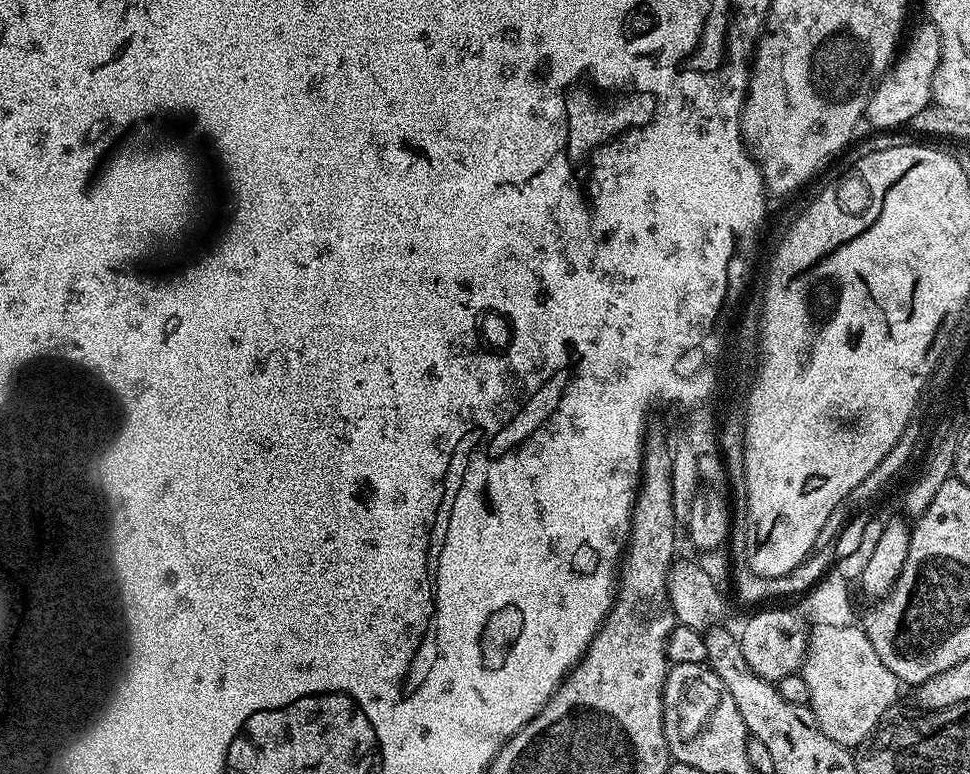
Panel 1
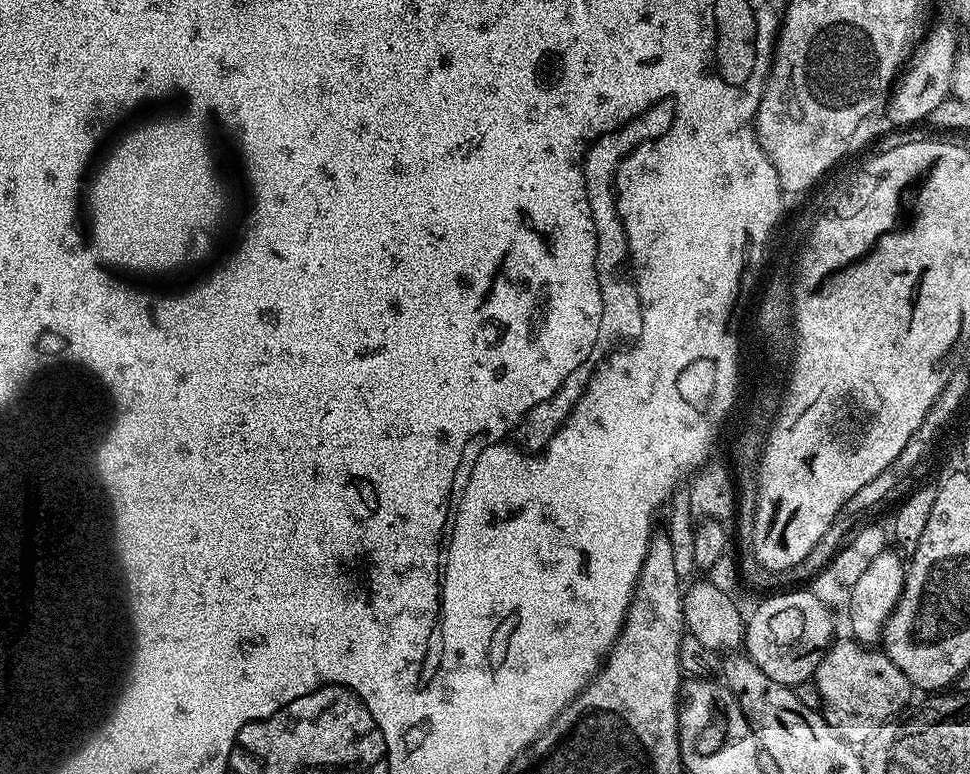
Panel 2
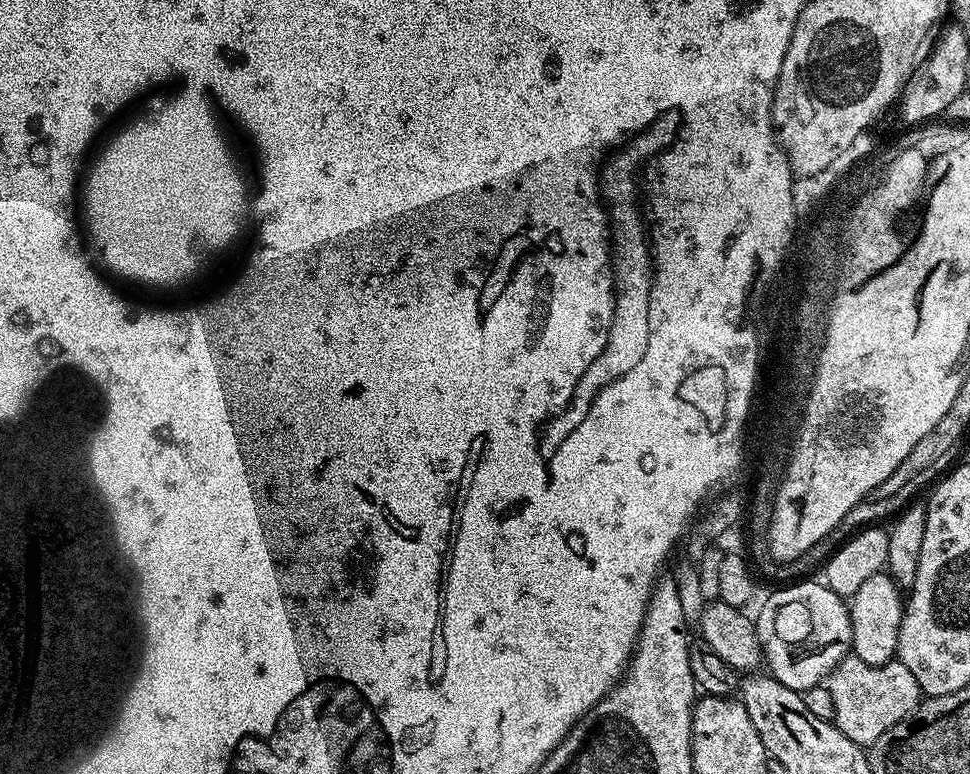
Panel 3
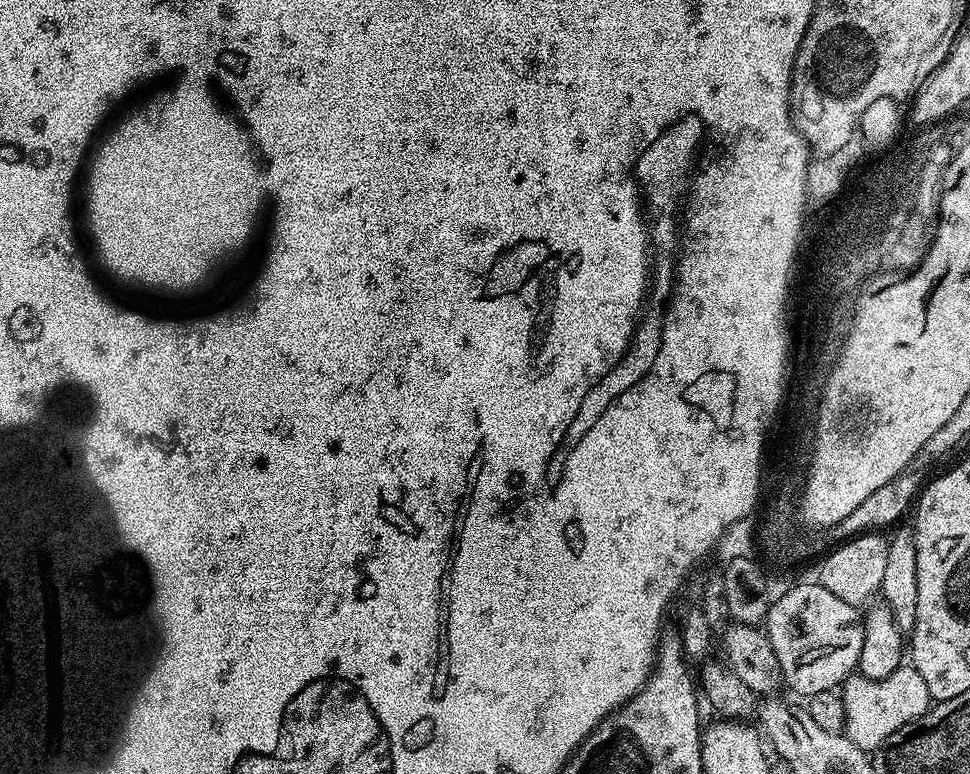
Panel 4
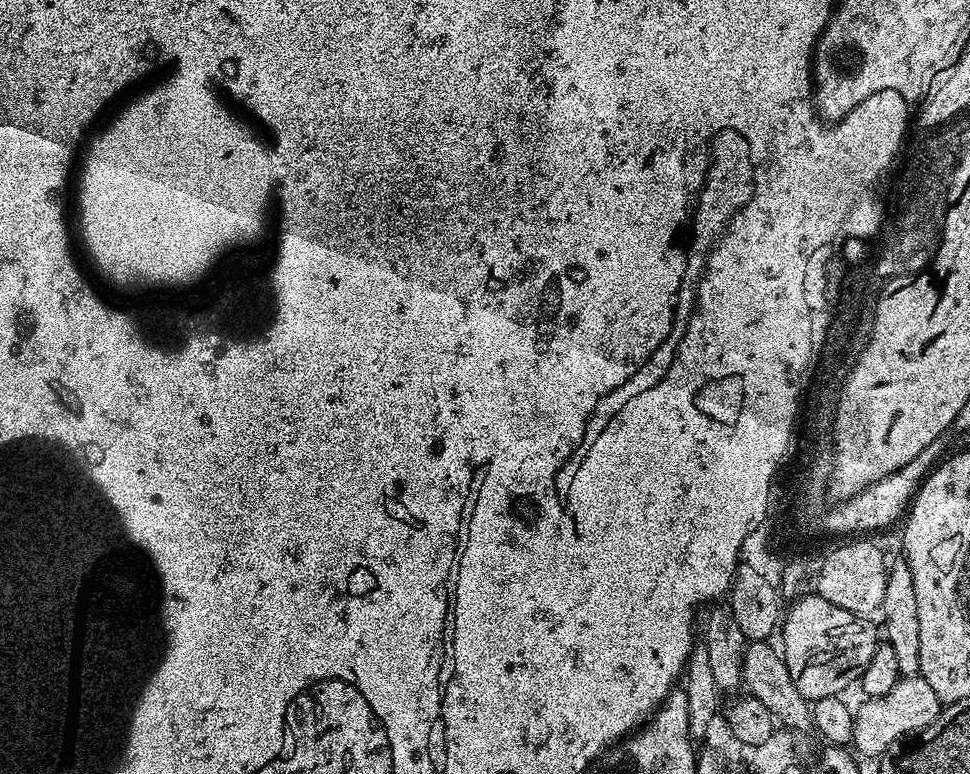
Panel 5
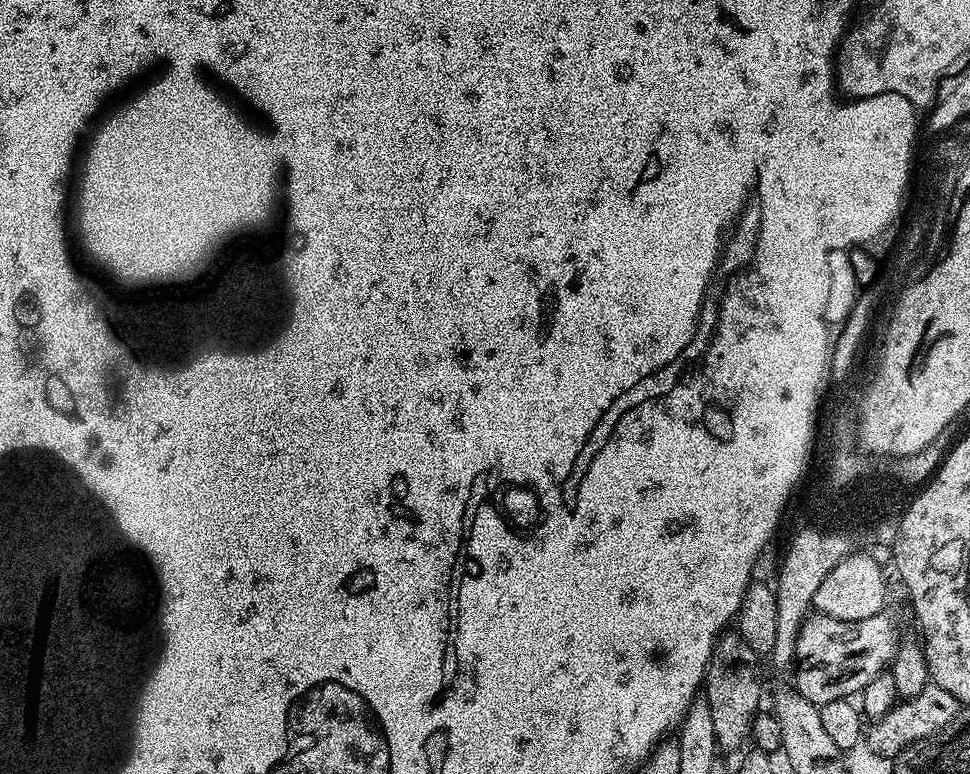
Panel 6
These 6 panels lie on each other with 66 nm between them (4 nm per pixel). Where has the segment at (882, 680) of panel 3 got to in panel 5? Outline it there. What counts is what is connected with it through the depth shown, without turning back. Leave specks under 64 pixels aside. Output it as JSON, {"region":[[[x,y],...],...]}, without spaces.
{"region":[[[919,674],[903,677],[896,683],[894,690],[890,690],[890,694],[873,696],[863,702],[865,704],[858,708],[858,715],[854,722],[851,747],[861,757],[864,755],[873,758],[883,756],[884,751],[891,744],[899,744],[901,740],[930,726],[930,722],[938,718],[942,707],[942,701],[938,698],[938,694],[934,694],[930,682],[926,682]]]}

